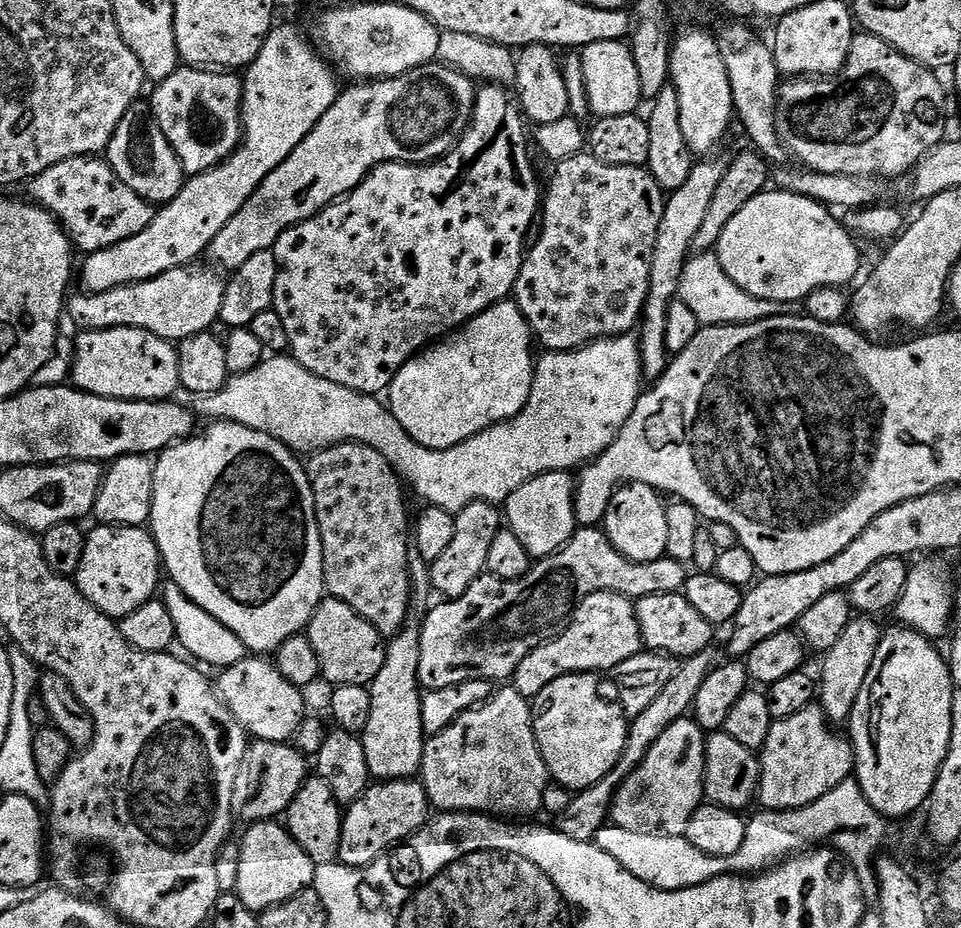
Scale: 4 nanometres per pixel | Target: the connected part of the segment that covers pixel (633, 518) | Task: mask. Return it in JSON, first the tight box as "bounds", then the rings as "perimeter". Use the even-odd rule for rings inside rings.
{"bounds":[602,484,668,562],"perimeter":[[[625,484],[613,492],[604,512],[602,531],[623,556],[634,562],[654,562],[668,555],[666,550],[666,500],[655,488],[645,484]]]}

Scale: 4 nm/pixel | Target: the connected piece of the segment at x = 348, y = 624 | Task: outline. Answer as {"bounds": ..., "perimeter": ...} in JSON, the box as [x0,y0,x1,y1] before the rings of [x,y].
{"bounds":[306,598,385,686],"perimeter":[[[331,598],[321,600],[316,608],[316,613],[312,615],[312,620],[307,626],[306,635],[318,654],[323,679],[325,681],[328,679],[329,685],[349,684],[350,686],[358,686],[362,684],[368,686],[371,685],[374,678],[378,678],[378,670],[382,670],[384,665],[385,637],[373,624],[366,622],[366,618],[362,618],[353,608],[346,606],[346,602]]]}

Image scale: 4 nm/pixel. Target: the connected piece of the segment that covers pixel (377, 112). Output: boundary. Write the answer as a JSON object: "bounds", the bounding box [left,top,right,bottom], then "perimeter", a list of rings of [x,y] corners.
{"bounds":[207,62,477,269],"perimeter":[[[439,62],[389,80],[353,85],[337,95],[334,106],[322,114],[314,130],[260,183],[246,206],[222,226],[207,250],[221,269],[241,268],[254,254],[269,251],[287,228],[353,192],[380,164],[433,164],[440,160],[464,137],[476,114],[477,81]]]}

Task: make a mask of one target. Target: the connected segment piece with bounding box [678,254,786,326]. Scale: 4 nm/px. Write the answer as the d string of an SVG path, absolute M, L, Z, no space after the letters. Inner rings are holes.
M696 254L689 259L682 270L682 282L680 283L679 299L690 310L694 310L694 318L702 326L715 326L718 324L735 324L737 326L747 326L753 324L755 320L765 320L775 316L783 316L786 306L782 302L773 300L759 300L750 295L742 286L738 286L722 270L720 260L714 254Z

